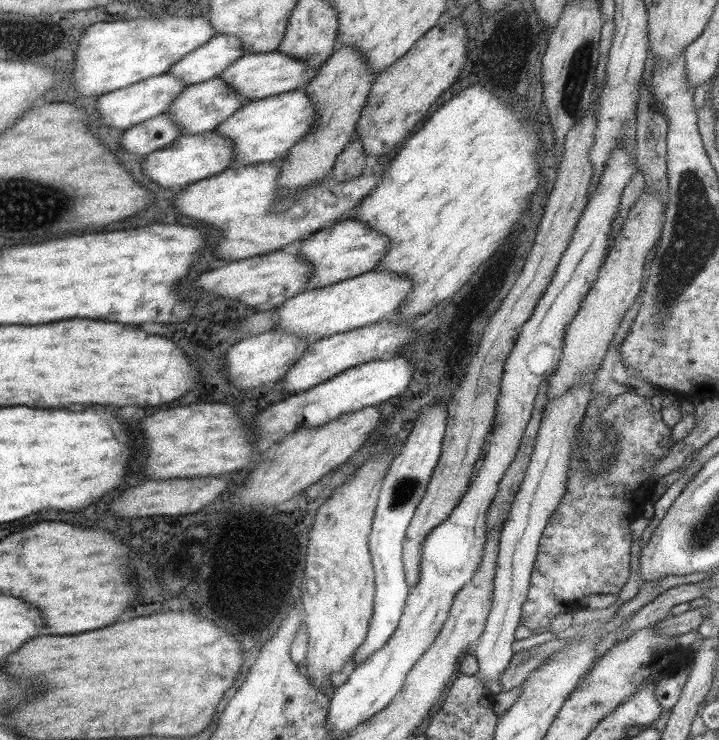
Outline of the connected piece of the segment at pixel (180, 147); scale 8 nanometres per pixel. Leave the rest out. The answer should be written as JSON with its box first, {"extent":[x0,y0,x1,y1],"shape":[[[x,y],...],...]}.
{"extent":[143,131,233,188],"shape":[[[207,131],[196,135],[181,134],[175,140],[169,142],[162,149],[150,152],[147,156],[143,155],[143,174],[159,184],[161,188],[171,188],[171,186],[183,186],[189,182],[197,182],[203,178],[217,175],[225,171],[233,162],[233,149],[231,141],[223,139],[215,131]]]}

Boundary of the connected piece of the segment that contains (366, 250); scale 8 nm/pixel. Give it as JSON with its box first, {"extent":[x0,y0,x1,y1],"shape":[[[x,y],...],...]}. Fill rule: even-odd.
{"extent":[297,218,389,289],"shape":[[[346,218],[333,224],[331,228],[322,228],[312,233],[309,238],[301,241],[297,256],[306,258],[306,262],[312,264],[311,276],[307,281],[309,281],[310,288],[314,289],[373,271],[388,254],[389,248],[389,239],[384,234],[378,234],[376,230],[364,226],[362,222]]]}

